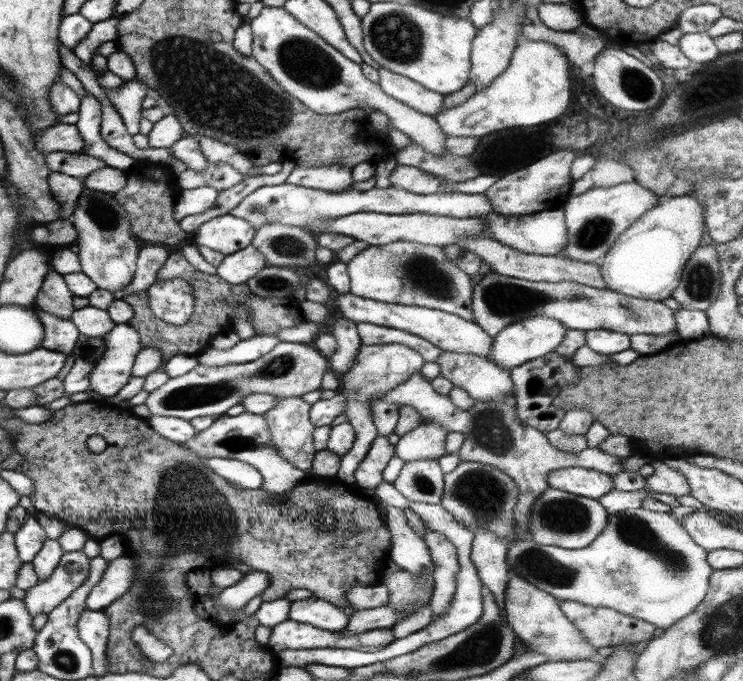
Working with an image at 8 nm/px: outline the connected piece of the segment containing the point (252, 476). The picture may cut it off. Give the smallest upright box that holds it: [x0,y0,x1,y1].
[209,458,263,490]

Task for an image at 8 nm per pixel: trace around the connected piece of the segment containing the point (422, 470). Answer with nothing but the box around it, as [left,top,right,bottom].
[388,459,444,504]

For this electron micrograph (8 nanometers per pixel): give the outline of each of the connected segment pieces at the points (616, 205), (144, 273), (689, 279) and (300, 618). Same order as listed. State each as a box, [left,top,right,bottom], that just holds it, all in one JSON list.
[[562,182,658,263],[113,245,170,299],[672,244,722,311],[289,598,350,632]]

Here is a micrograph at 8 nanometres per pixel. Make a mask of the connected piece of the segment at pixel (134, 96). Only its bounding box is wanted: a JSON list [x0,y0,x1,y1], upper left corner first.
[102,78,147,137]

